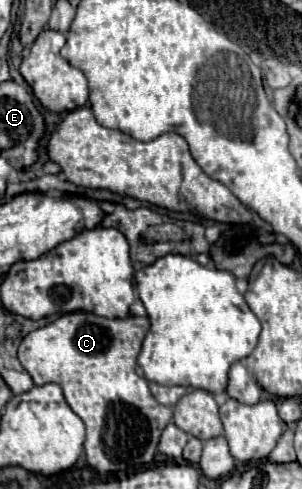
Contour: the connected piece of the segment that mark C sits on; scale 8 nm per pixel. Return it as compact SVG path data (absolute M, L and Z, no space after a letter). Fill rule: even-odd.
M66 313L56 321L30 331L18 349L18 359L22 367L30 373L36 385L58 383L64 389L66 403L86 425L86 461L92 469L100 473L124 471L130 467L152 463L162 429L172 419L172 409L160 405L150 393L148 381L136 373L136 359L142 349L142 341L150 329L148 317L128 315L124 319L108 319L96 313Z

